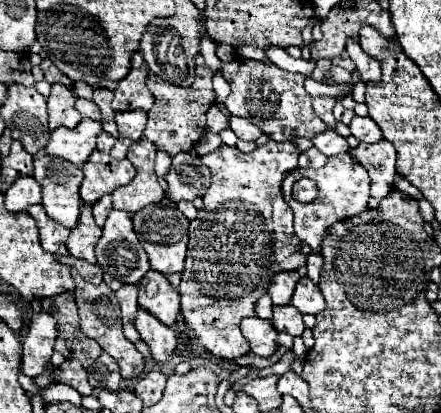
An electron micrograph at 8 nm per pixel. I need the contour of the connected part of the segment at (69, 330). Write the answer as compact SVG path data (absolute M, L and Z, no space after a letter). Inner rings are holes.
M67 291L49 299L41 299L41 305L57 319L59 337L55 339L55 351L61 353L65 359L77 359L83 367L93 365L103 349L97 341L83 337L73 293Z

